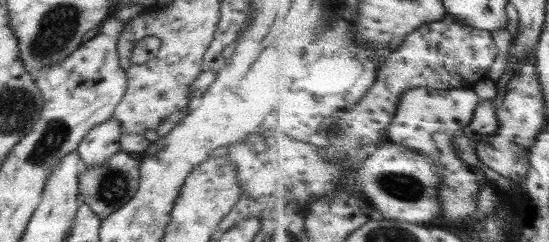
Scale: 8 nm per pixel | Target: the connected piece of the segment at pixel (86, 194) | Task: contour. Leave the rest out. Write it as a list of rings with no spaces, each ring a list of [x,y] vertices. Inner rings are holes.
[[[119,151],[110,156],[100,167],[85,166],[78,179],[79,198],[88,204],[97,216],[98,222],[104,221],[107,216],[127,204],[137,192],[140,183],[140,154]]]

